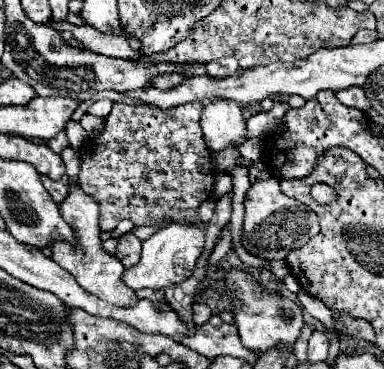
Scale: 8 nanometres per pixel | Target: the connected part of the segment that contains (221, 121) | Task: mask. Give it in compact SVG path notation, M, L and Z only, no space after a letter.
M231 101L207 103L201 117L205 143L211 151L239 147L247 141L247 123L243 109Z

